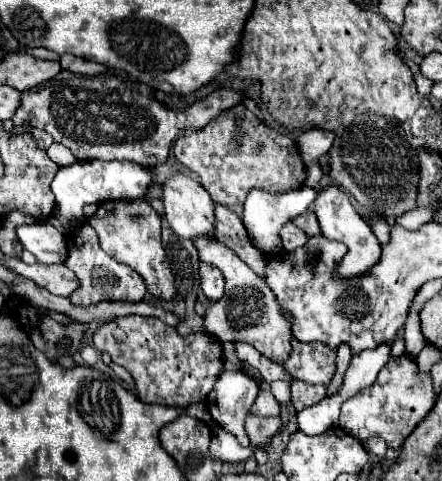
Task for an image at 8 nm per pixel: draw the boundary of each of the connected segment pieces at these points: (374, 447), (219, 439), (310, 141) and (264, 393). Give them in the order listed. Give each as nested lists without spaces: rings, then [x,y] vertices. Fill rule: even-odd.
[[[366,439],[362,445],[364,445],[364,449],[366,449],[368,453],[376,455],[378,459],[384,459],[384,457],[386,457],[388,447],[386,447],[386,443],[384,443],[382,439]]]
[[[216,429],[212,435],[212,447],[210,447],[210,455],[214,459],[222,459],[226,463],[240,463],[252,457],[248,447],[238,445],[238,441],[234,441],[230,437],[230,433],[226,433],[224,429]]]
[[[312,127],[312,129],[304,131],[298,137],[300,157],[304,159],[304,163],[318,161],[322,155],[326,155],[330,151],[332,141],[334,141],[334,133],[324,131],[324,129],[318,129],[318,127]]]
[[[268,383],[260,385],[260,393],[258,393],[254,405],[250,407],[250,415],[256,415],[256,417],[276,417],[276,415],[280,415],[280,405],[272,397]]]

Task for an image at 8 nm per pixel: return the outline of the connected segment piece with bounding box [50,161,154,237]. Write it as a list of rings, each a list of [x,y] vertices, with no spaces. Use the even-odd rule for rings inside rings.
[[[74,161],[72,165],[60,167],[52,183],[56,205],[54,205],[50,223],[64,237],[68,237],[70,233],[74,233],[74,229],[80,229],[82,225],[86,225],[86,217],[82,213],[84,205],[102,203],[110,199],[142,199],[148,193],[148,187],[152,183],[154,183],[152,169],[146,169],[132,161]]]

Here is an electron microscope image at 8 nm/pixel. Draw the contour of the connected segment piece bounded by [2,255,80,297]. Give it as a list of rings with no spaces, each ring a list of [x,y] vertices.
[[[2,255],[2,265],[16,271],[18,275],[34,281],[36,285],[44,287],[52,295],[72,295],[80,283],[74,277],[74,273],[66,265],[26,265],[18,257],[6,257]]]

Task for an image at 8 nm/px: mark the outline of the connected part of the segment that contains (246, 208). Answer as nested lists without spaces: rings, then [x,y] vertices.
[[[302,187],[302,189],[290,191],[290,193],[276,193],[276,195],[252,189],[242,205],[242,221],[244,221],[244,227],[246,227],[252,243],[260,251],[264,251],[264,255],[282,253],[282,241],[278,241],[278,229],[282,229],[282,225],[286,225],[294,217],[302,215],[314,203],[316,195],[318,195],[318,191],[312,187]]]

